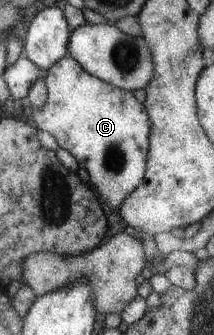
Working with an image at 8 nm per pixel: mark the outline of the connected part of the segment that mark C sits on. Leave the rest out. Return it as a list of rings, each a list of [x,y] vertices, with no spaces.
[[[71,56],[61,58],[47,70],[47,102],[41,108],[33,108],[33,120],[38,129],[53,135],[60,149],[67,150],[77,160],[80,168],[85,168],[89,180],[102,204],[107,204],[112,211],[119,213],[119,208],[143,180],[149,150],[149,134],[151,120],[145,106],[135,98],[134,94],[87,74]]]

